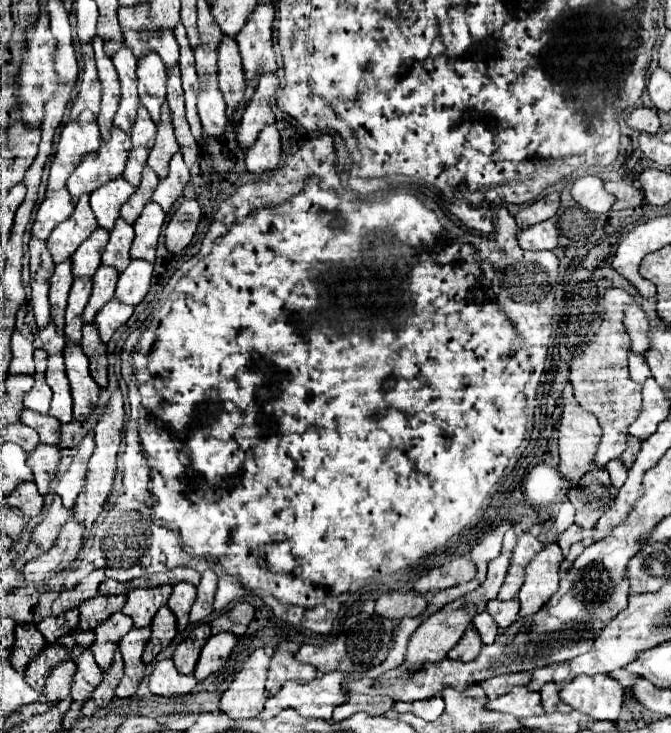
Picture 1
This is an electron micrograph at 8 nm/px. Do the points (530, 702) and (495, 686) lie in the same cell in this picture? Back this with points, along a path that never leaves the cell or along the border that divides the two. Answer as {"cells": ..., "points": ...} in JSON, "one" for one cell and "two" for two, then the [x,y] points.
{"cells":"two","points":[[488,700],[498,699],[501,695],[506,695],[507,693],[509,693],[509,691],[512,691],[514,688],[527,686]]}

